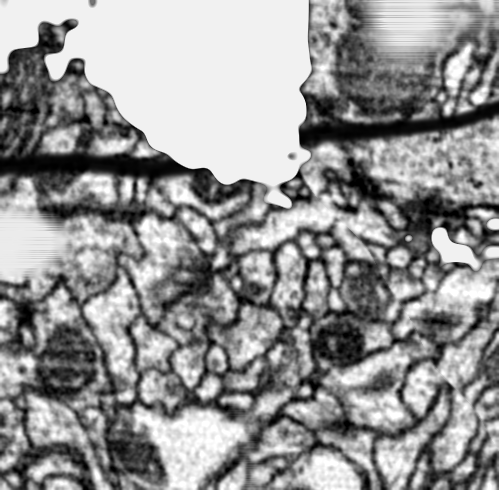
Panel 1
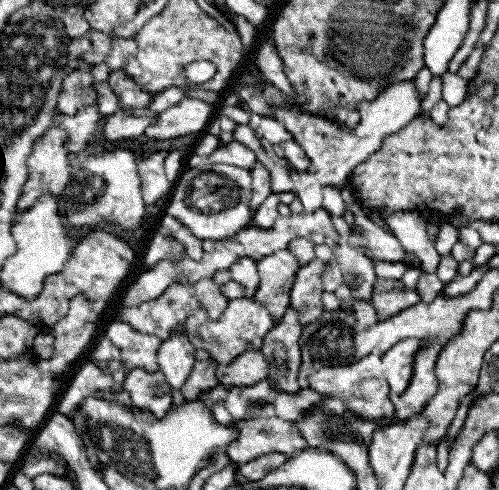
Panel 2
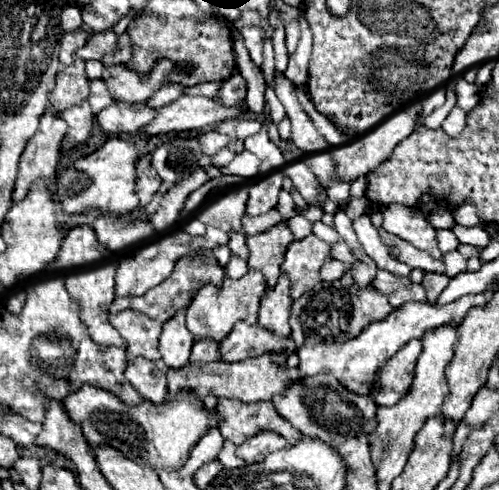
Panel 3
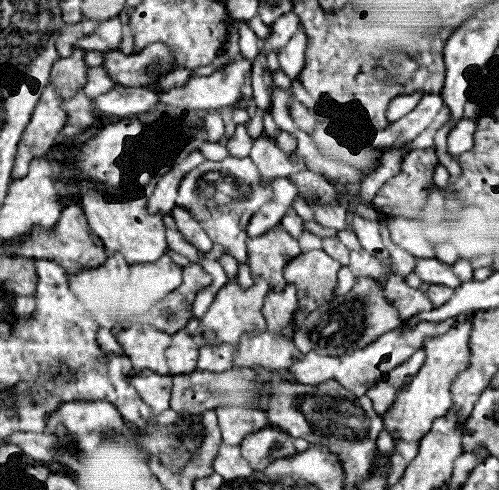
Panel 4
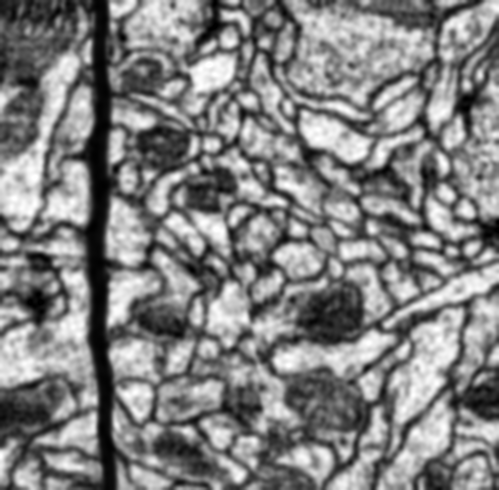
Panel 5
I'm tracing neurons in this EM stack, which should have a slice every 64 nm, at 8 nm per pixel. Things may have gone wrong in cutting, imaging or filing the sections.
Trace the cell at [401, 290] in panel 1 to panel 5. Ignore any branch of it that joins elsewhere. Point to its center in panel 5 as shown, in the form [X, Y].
[403, 287]

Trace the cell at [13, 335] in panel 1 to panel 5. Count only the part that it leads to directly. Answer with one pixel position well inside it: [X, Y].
[14, 310]

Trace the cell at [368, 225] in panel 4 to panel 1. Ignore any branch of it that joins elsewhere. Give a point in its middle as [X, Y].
[402, 260]

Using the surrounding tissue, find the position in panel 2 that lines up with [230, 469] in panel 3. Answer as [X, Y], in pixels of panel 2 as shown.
[235, 484]

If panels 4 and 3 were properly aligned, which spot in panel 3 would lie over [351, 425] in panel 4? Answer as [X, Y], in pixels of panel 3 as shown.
[348, 418]

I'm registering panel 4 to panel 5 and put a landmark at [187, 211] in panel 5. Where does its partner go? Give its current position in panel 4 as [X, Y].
[196, 202]

